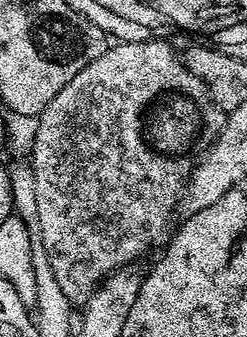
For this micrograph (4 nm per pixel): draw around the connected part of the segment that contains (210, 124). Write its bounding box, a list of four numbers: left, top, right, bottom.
[30,38,226,302]

